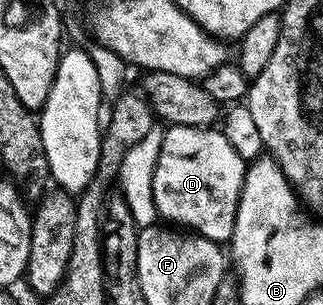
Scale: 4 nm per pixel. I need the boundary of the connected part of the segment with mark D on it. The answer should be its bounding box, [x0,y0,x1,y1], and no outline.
[153,126,248,244]

